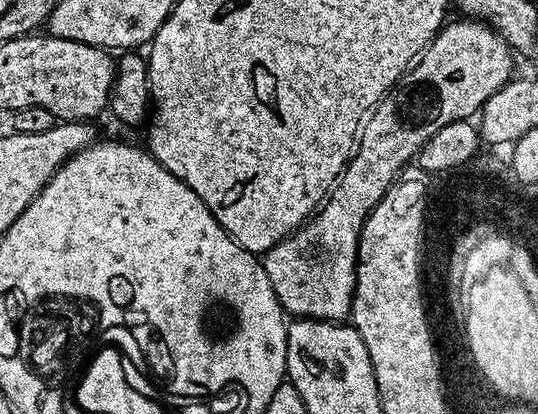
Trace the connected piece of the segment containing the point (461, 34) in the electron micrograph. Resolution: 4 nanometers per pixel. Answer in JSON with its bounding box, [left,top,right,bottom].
[262,17,514,321]

